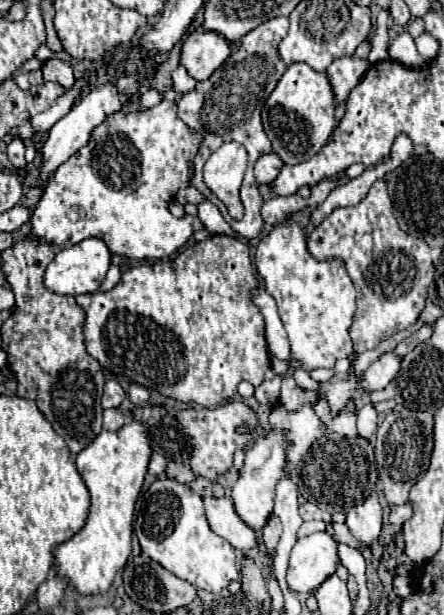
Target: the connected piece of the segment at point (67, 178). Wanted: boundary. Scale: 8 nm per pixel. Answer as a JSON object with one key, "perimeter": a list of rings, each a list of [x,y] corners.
{"perimeter":[[[164,99],[152,109],[124,113],[124,109],[108,115],[98,127],[92,129],[90,141],[74,153],[48,181],[48,189],[42,193],[32,217],[28,239],[48,243],[56,249],[66,249],[80,243],[86,237],[102,239],[110,253],[128,259],[162,259],[178,251],[194,231],[202,229],[198,217],[174,217],[168,203],[178,193],[178,183],[190,183],[194,167],[190,165],[198,153],[202,135],[190,129],[180,117],[174,101]]]}

